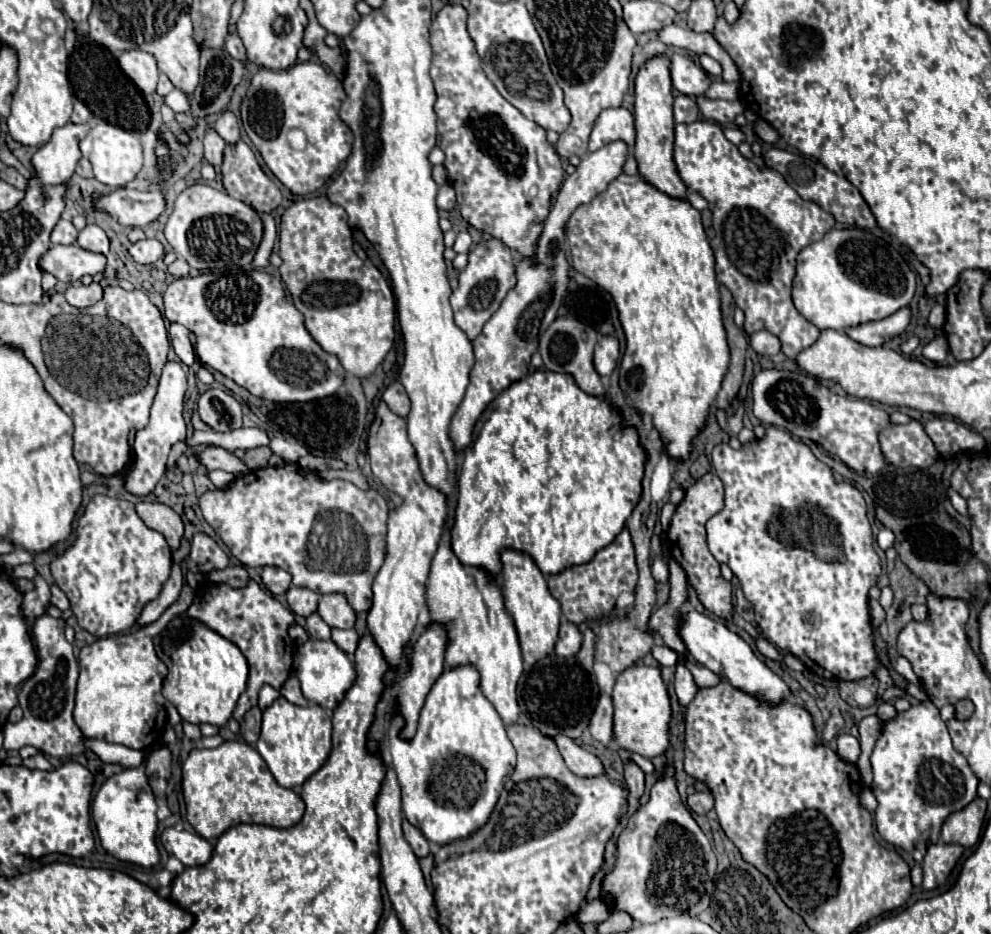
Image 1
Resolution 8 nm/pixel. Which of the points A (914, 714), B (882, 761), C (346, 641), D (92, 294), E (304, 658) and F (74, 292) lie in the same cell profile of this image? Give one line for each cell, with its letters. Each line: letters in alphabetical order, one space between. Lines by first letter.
A B
C
D F
E

